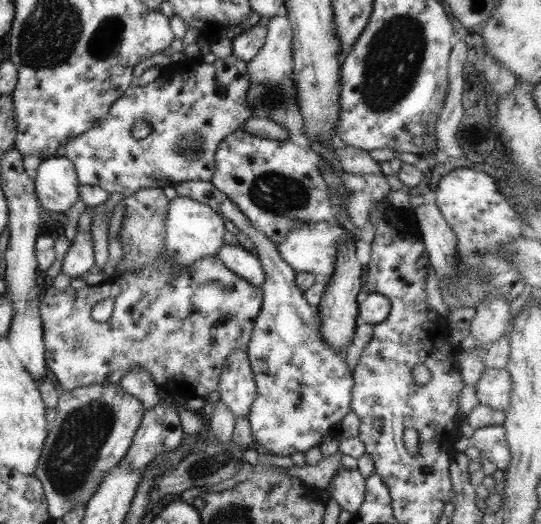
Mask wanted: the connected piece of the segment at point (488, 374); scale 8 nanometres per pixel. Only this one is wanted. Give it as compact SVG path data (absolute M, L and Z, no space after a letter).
M484 368L482 376L474 386L479 404L485 404L500 411L509 406L512 382L507 370Z

